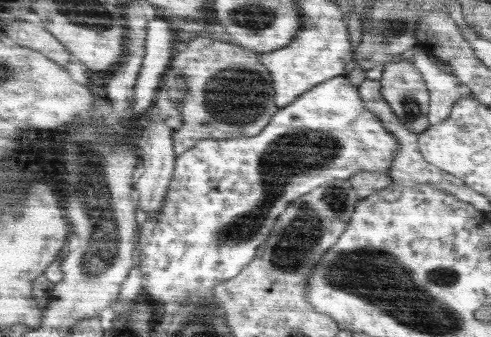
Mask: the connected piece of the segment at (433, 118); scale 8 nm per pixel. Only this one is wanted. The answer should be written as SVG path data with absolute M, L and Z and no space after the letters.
M416 49L412 60L429 90L428 127L444 122L458 99L472 95L470 89L461 84L454 74L438 69L424 50Z

